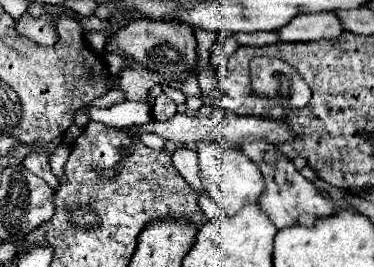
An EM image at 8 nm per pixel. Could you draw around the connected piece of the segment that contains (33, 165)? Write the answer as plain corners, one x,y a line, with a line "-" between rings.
38,149
36,153
30,153
26,159
24,159
24,167
28,169
28,171
32,171
34,175
38,175
38,177
42,177
54,191
58,189
58,179
54,177
54,173
52,173
52,169
50,169
50,153
48,151
44,151
44,149

